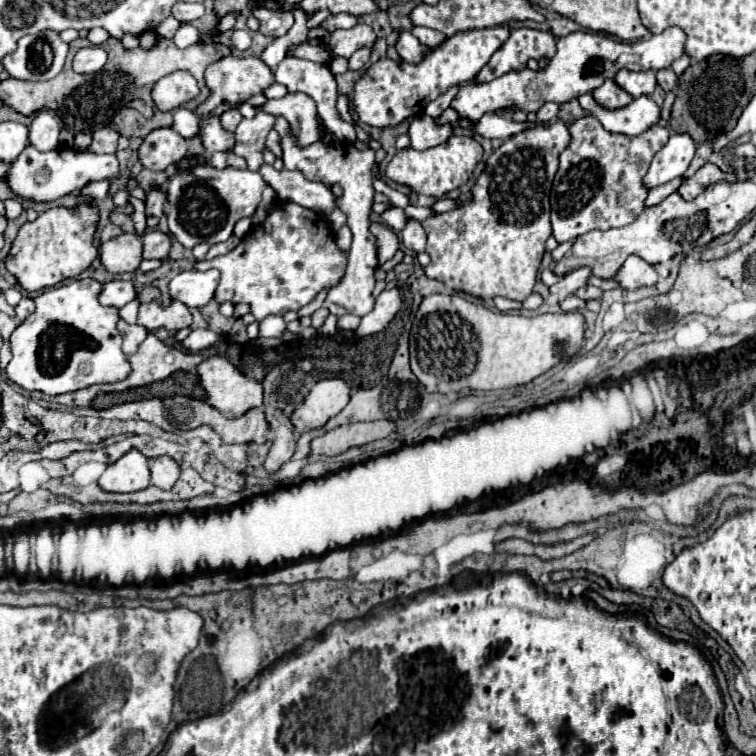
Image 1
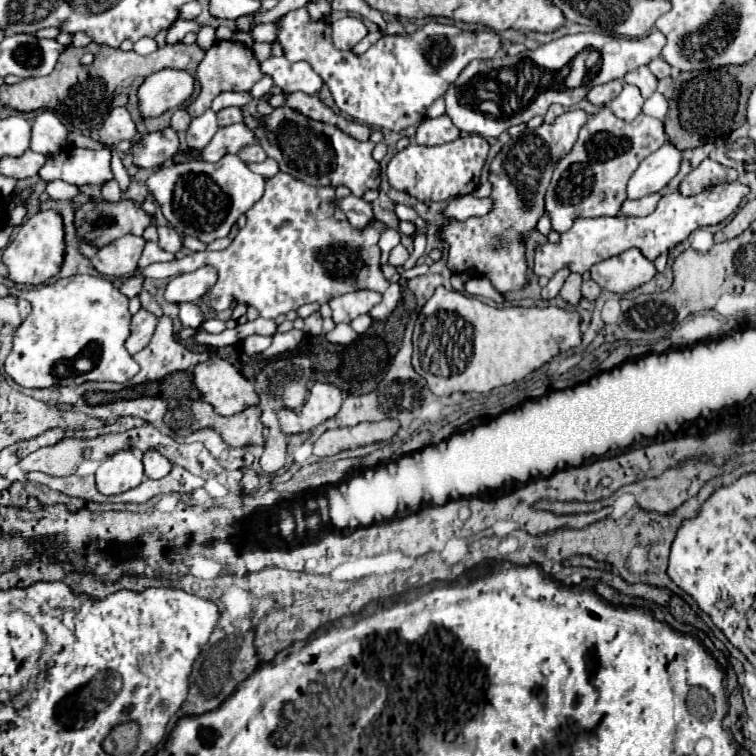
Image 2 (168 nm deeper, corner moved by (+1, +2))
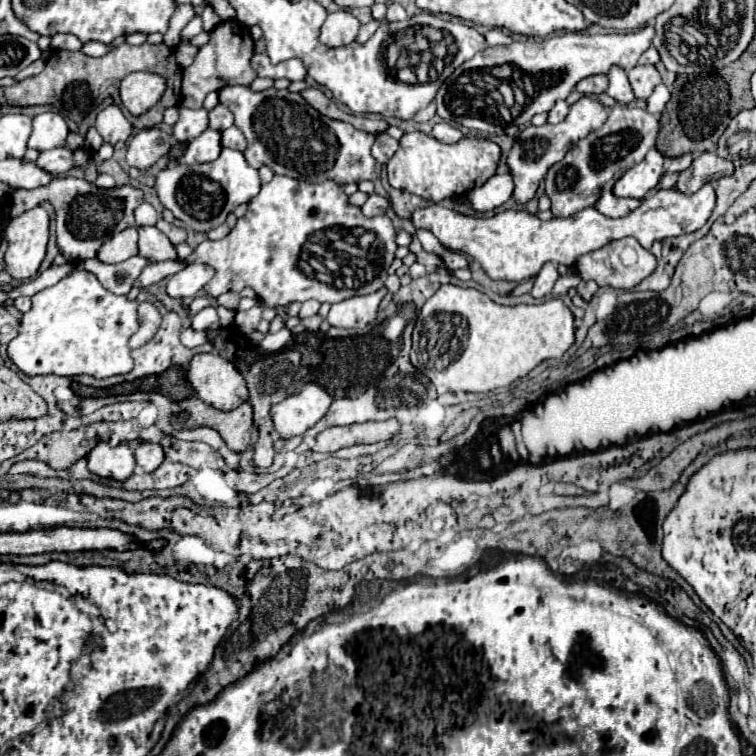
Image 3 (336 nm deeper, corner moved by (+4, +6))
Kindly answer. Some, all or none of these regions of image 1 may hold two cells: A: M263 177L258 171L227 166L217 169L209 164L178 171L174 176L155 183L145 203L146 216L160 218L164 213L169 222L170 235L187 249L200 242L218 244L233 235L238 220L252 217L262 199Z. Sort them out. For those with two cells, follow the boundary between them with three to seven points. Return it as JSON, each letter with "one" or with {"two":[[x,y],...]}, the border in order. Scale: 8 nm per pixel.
{"A":{"two":[[152,189],[159,189],[164,194],[166,200],[165,212]]}}

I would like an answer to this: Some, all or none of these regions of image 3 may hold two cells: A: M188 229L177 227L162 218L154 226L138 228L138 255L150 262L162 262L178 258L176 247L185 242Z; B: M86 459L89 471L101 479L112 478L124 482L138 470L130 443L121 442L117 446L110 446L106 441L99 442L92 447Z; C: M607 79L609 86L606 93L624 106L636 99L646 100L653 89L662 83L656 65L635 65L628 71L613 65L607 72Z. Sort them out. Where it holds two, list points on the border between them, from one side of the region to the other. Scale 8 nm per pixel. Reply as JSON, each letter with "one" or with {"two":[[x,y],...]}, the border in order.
{"A":{"two":[[156,225],[165,236],[176,246]]},"B":"one","C":{"two":[[627,71],[627,79],[636,98]]}}

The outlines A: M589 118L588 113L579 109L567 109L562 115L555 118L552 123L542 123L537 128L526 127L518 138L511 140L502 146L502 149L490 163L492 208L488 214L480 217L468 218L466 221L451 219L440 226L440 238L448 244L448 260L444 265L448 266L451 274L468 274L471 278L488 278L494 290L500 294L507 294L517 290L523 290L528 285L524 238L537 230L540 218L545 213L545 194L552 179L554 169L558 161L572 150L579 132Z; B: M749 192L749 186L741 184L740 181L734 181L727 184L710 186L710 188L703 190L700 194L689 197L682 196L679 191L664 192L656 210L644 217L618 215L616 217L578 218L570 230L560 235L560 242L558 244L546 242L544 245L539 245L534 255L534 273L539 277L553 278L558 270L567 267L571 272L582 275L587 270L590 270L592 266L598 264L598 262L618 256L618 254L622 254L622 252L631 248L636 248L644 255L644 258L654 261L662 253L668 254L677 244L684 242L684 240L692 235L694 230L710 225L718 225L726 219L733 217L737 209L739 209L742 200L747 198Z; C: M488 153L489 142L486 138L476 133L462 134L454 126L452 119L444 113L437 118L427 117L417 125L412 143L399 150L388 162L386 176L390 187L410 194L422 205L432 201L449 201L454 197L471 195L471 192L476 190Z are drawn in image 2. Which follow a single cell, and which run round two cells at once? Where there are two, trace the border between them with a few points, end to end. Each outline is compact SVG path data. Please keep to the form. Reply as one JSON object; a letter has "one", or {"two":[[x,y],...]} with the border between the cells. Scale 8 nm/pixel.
{"A":"one","B":"one","C":{"two":[[461,135],[436,145],[419,145],[412,142]]}}

